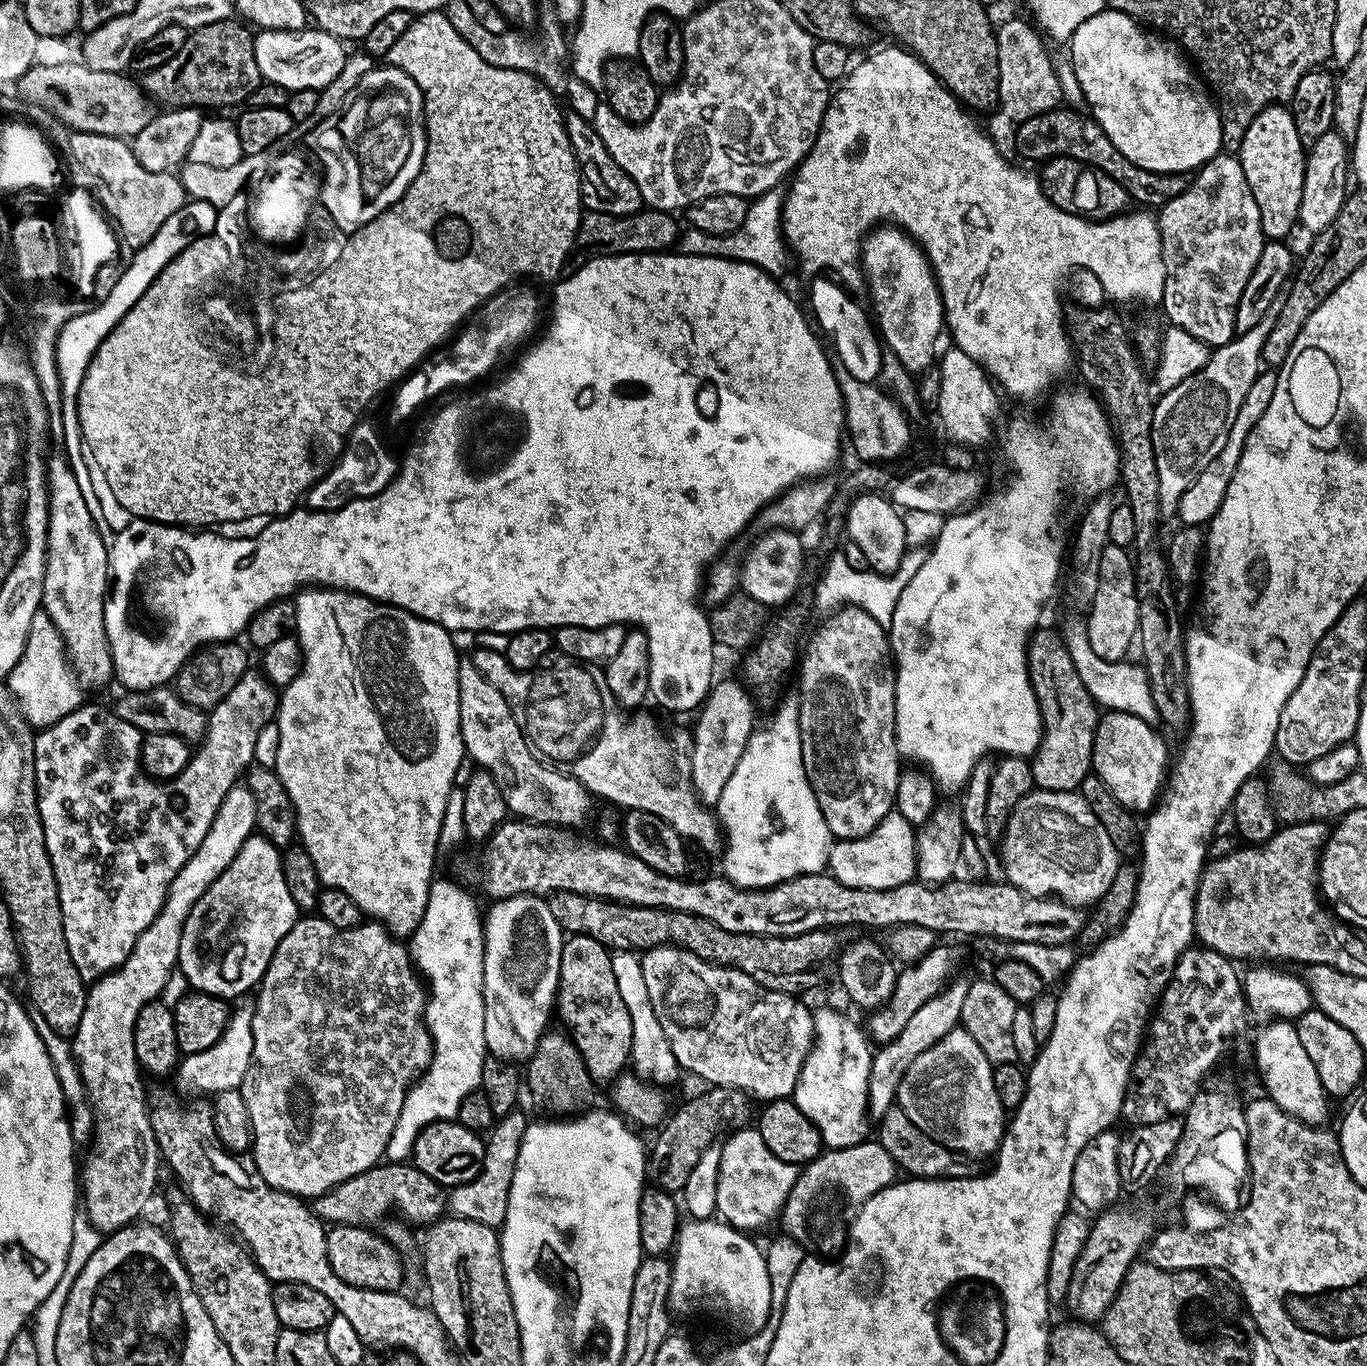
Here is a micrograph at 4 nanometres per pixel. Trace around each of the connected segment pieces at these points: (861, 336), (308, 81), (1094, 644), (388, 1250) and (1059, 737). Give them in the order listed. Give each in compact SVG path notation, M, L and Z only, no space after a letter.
M826 276L820 278L820 326L830 336L844 368L842 370L855 380L873 383L879 379L883 347L869 313L867 316L850 296L852 294L837 281L834 283L826 278L830 279Z
M315 26L303 28L300 32L286 30L260 30L254 36L254 56L258 62L261 77L267 82L282 86L289 94L298 90L320 92L342 72L346 57L345 41L331 36Z
M1108 543L1102 550L1102 562L1098 562L1098 590L1090 601L1086 623L1088 625L1088 637L1090 638L1090 650L1098 654L1103 660L1122 660L1129 654L1128 647L1133 647L1137 639L1136 627L1138 626L1138 598L1136 597L1136 570L1133 557L1129 549L1119 548Z
M338 1224L327 1229L326 1254L334 1274L355 1288L399 1292L404 1280L404 1268L400 1265L401 1253L389 1242L387 1235L380 1236L368 1226Z
M1040 626L1028 642L1028 677L1040 707L1040 745L1031 757L1032 783L1045 792L1075 792L1092 772L1092 747L1098 719L1098 705L1086 690L1063 639Z

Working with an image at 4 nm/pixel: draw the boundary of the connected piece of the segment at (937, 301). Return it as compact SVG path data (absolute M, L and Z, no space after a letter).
M877 226L864 237L860 250L866 289L876 307L874 320L886 348L897 355L902 366L913 374L933 367L932 348L945 327L944 303L936 275L924 249L908 233L895 226Z

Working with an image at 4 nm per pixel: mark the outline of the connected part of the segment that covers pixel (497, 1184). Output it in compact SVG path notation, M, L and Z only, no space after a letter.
M517 1110L497 1119L491 1132L487 1133L484 1145L484 1161L478 1178L448 1192L447 1211L458 1218L482 1222L486 1226L499 1229L506 1218L510 1202L510 1182L514 1182L514 1170L518 1162L518 1150L522 1146L524 1131L530 1120Z

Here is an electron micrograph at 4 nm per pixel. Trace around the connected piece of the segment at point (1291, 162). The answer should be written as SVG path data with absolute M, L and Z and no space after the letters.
M1272 104L1263 108L1250 122L1240 143L1238 153L1242 174L1250 182L1254 202L1258 202L1258 214L1262 230L1268 240L1284 240L1297 227L1302 202L1304 158L1306 149L1298 138L1291 111L1284 104Z

